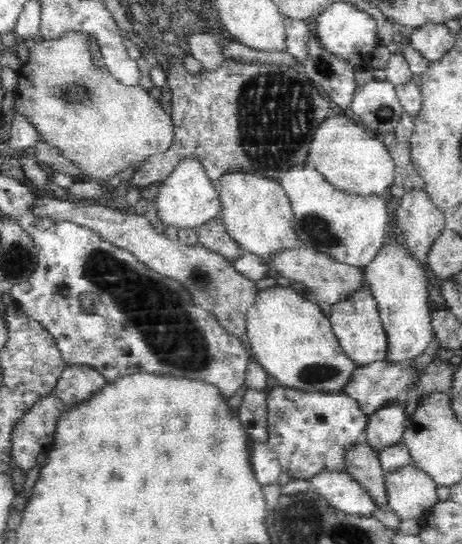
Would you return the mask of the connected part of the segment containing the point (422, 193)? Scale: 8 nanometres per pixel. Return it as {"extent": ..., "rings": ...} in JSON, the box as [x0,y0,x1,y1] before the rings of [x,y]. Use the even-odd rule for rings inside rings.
{"extent":[396,188,445,261],"rings":[[[409,188],[401,198],[396,218],[406,234],[412,253],[424,261],[431,242],[445,229],[443,212],[433,204],[424,188]]]}

